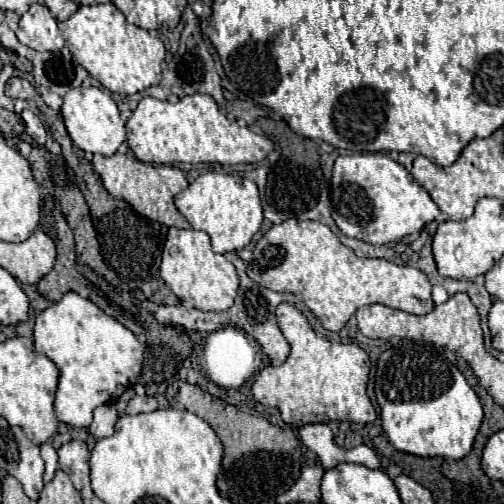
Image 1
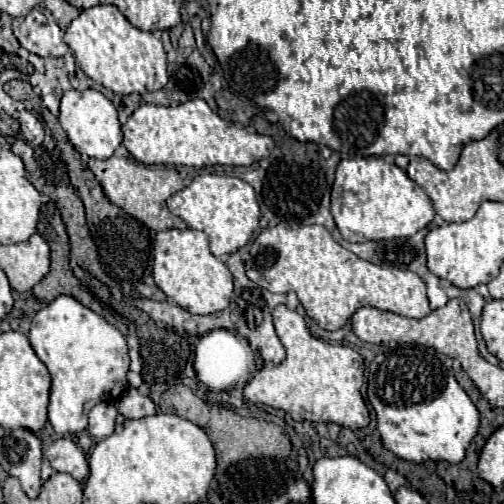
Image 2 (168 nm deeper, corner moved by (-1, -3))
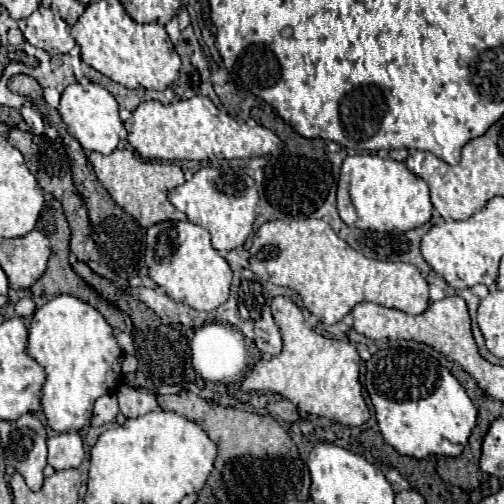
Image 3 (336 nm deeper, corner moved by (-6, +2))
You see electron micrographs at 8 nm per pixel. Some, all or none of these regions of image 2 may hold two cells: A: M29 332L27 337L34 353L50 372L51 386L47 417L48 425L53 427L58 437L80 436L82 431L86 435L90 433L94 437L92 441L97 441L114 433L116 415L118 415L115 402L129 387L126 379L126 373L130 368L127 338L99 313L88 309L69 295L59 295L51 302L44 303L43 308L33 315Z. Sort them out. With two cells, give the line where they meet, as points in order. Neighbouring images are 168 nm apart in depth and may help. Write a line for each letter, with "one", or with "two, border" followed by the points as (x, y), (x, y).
A: two, border (114, 403), (110, 401), (100, 402), (87, 413), (86, 432)

